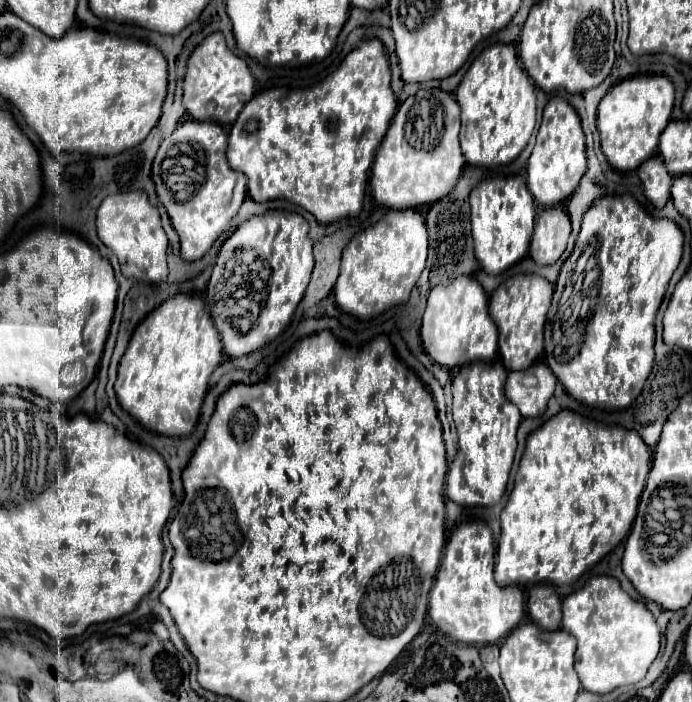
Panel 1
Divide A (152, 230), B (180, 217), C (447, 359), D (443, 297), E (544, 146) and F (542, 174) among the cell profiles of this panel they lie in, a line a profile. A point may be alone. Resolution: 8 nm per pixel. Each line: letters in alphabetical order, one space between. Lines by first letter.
A
B
C D
E F

